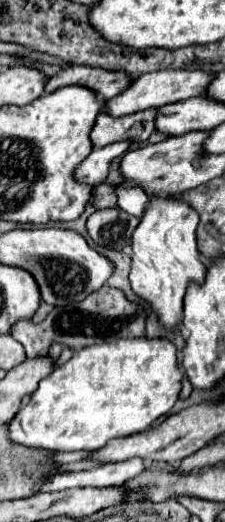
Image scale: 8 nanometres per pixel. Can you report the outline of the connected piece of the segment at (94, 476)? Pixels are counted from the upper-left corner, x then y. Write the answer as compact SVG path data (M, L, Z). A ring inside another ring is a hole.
M127 459L123 463L109 463L99 469L81 471L81 473L63 473L51 477L43 483L43 491L63 491L69 487L109 487L109 485L123 485L145 471L143 459Z

